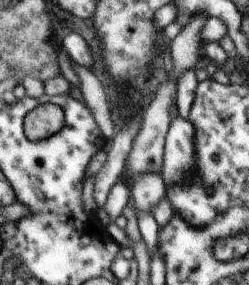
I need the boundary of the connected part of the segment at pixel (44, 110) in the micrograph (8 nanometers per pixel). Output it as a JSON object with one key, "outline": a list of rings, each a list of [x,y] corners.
{"outline":[[[40,104],[30,111],[23,120],[24,135],[32,141],[47,138],[56,133],[63,124],[63,111],[56,104]]]}

